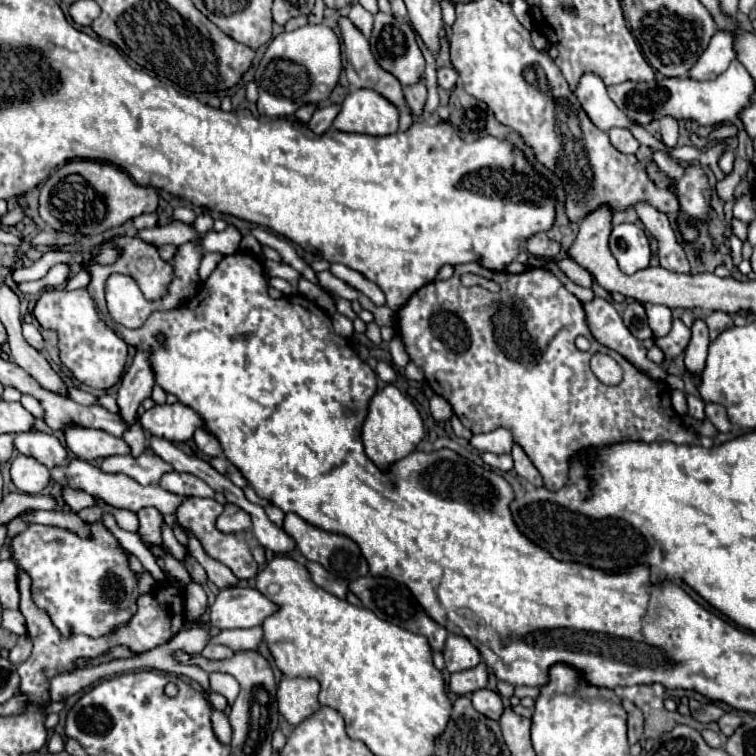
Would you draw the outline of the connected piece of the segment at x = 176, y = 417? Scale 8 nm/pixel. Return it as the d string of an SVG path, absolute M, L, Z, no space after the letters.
M176 402L176 404L158 404L146 410L140 418L140 424L146 432L158 438L188 442L194 436L194 430L204 426L204 420L190 406Z

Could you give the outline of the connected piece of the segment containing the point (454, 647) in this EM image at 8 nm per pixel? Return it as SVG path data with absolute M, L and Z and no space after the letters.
M456 634L448 636L448 642L444 646L444 660L446 660L446 670L450 674L474 668L482 662L480 652L464 636Z

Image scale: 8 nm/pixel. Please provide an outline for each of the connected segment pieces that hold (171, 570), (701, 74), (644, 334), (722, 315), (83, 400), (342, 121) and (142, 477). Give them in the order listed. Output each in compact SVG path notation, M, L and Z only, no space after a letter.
M166 554L166 558L164 558L164 560L158 560L158 564L160 564L160 568L162 568L166 574L172 574L172 576L184 580L184 582L190 582L190 574L186 572L186 568L184 568L176 558L172 558L172 556Z
M718 30L708 48L704 50L704 54L700 56L700 60L696 62L696 66L690 70L692 78L700 78L700 80L712 80L718 74L722 74L728 68L728 62L732 62L736 58L736 52L732 48L732 44L736 42L736 34L728 32L728 30Z
M636 300L628 302L628 306L626 306L622 318L624 318L626 328L628 328L638 340L652 338L652 330L650 330L650 326L648 326L646 310L644 310L644 306L642 306L640 302L636 302Z
M712 312L708 318L706 318L706 326L710 330L710 340L714 342L722 330L726 328L732 328L734 322L732 322L732 316L726 314L726 312Z
M68 388L68 396L74 400L74 402L78 402L78 404L96 404L96 398L92 396L92 394L88 394L88 392L84 392L84 390L78 390L78 388Z
M360 88L344 98L334 128L342 132L386 136L398 132L398 114L398 108L390 100L374 90Z
M144 452L136 458L134 456L108 456L104 458L100 470L106 474L122 472L140 484L158 484L162 474L170 472L172 466L168 466L168 462L164 462L162 458L156 458L154 454Z

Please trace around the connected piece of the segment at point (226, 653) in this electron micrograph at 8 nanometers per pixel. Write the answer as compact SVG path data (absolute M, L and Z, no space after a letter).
M208 644L202 654L208 658L208 660L226 660L226 658L232 658L234 652L228 648L228 646L214 646L214 644Z

